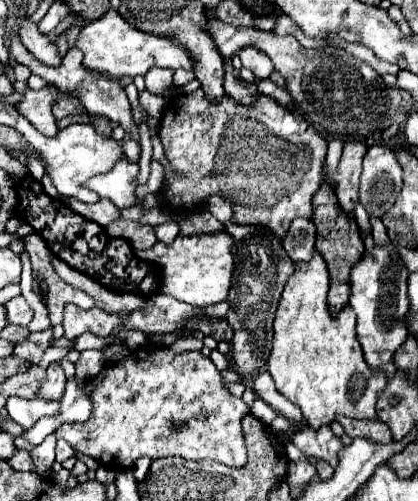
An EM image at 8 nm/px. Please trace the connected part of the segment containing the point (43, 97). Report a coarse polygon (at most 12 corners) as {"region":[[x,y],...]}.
{"region":[[28,89],[18,111],[48,137],[60,133],[52,105],[60,89]]}

